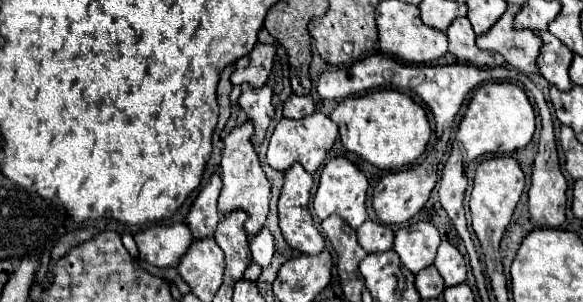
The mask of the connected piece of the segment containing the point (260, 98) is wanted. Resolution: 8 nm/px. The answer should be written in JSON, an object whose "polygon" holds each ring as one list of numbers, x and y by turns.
{"polygon":[[242,85,242,95,238,99,238,105,244,109,246,117,254,123,252,143,254,143,256,149,264,141,266,129,268,129,268,125,274,117,272,97,274,97,274,91,272,91,270,85,262,85,260,89,250,87,250,85]]}

